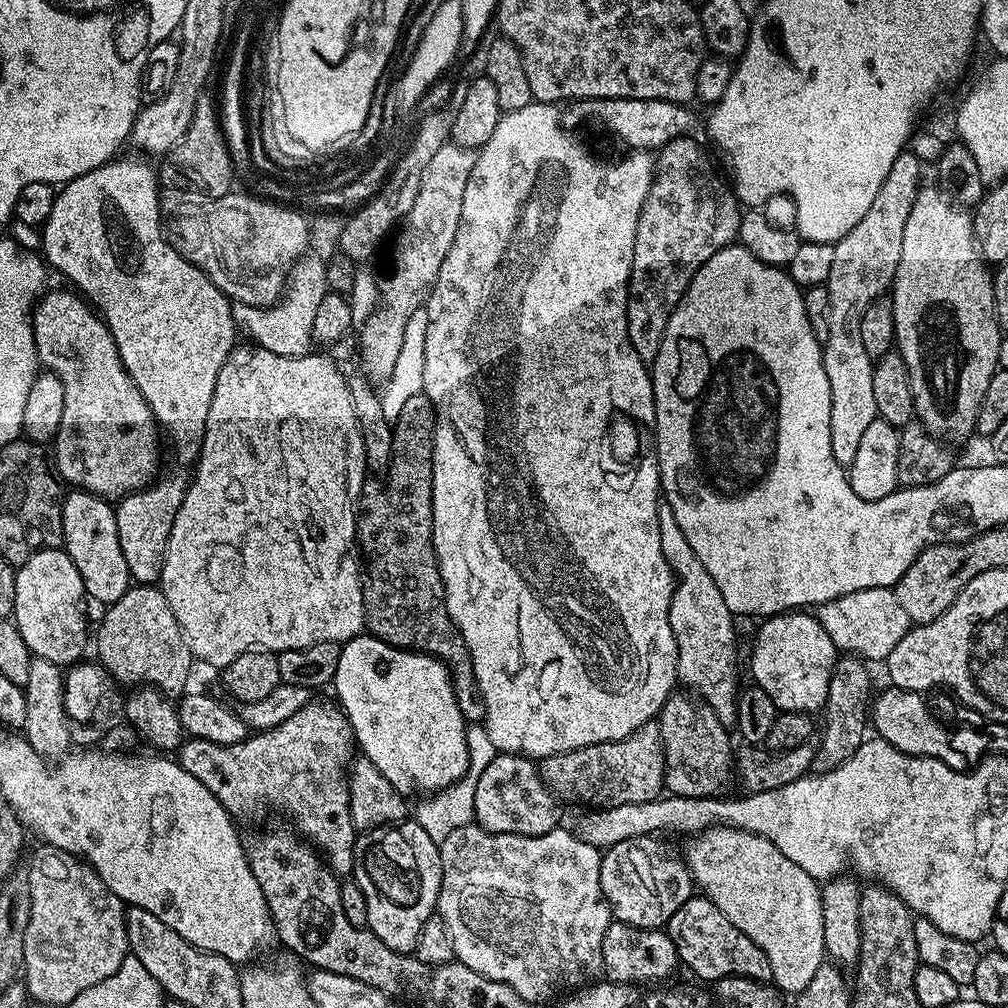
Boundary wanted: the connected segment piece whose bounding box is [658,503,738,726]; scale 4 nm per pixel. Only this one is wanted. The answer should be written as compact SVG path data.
M661 503L658 514L658 534L662 538L662 554L666 554L666 562L670 566L674 577L672 601L670 602L670 630L674 630L674 638L678 646L678 662L676 663L676 675L681 685L685 684L689 693L695 694L703 703L709 704L718 714L718 718L725 726L736 723L736 697L738 695L738 683L736 684L736 628L732 625L734 613L726 606L714 578L698 562L698 554L690 550L690 542L686 542L686 534L678 526L677 519L670 510L670 506Z

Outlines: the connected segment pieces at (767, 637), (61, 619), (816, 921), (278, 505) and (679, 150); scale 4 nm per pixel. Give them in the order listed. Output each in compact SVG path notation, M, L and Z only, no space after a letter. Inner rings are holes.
M782 612L778 616L769 616L756 632L756 641L752 644L752 677L751 679L776 703L780 712L806 712L816 714L826 702L830 690L830 678L838 659L838 649L830 642L830 634L821 624L816 623L812 614L793 614Z
M63 547L47 548L19 565L15 573L11 619L18 626L33 657L59 666L76 664L84 656L84 647L90 644L90 601L84 590L82 574L78 574L78 566L74 566Z
M717 826L707 828L705 832L693 835L689 840L692 841L685 846L682 856L688 865L688 869L692 871L695 887L709 900L712 900L714 906L718 906L718 910L722 910L722 914L726 914L726 918L730 918L730 922L734 922L734 926L738 926L738 930L742 930L742 934L746 934L746 938L753 940L764 951L772 971L771 983L779 988L781 993L789 994L788 992L792 992L791 994L798 994L802 990L806 990L806 986L810 986L810 982L814 982L814 974L818 974L820 967L826 963L824 919L822 918L822 898L820 897L821 885L813 880L810 874L806 874L806 870L802 870L802 866L794 866L794 862L790 862L790 858L786 858L786 854L782 854L782 850L778 850L778 846L771 844L766 837L753 832L747 832L741 828Z
M251 342L241 343L233 348L232 353L226 358L222 370L218 374L218 382L214 386L214 398L210 402L210 414L206 414L206 434L200 447L200 455L195 461L196 477L191 477L186 494L182 498L182 506L174 518L174 526L170 530L170 542L164 555L164 565L160 575L159 587L162 594L166 594L166 602L170 602L170 610L174 610L174 618L178 618L178 626L190 646L193 657L197 661L205 660L208 664L213 664L217 670L223 670L234 662L242 654L253 650L263 650L273 654L279 654L286 650L298 650L306 646L314 646L318 642L334 642L343 645L344 641L352 640L355 636L361 635L365 631L364 623L364 585L362 583L362 568L358 563L358 541L356 538L356 510L360 503L360 491L364 489L366 479L366 465L364 463L364 447L362 446L362 434L358 430L358 418L354 418L354 398L350 398L349 377L340 373L340 368L328 356L283 356L274 354L265 348L258 348Z
M691 135L679 136L655 153L652 185L634 234L628 333L638 358L645 362L656 359L670 314L686 294L694 274L740 235L742 208L735 191L716 177L703 146L692 139Z

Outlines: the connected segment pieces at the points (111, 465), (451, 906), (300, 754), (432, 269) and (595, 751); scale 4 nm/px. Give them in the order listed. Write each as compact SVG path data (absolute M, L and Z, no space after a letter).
M45 291L32 313L40 363L60 379L66 394L62 426L54 441L56 471L61 481L73 489L105 498L123 498L157 479L158 425L146 398L142 398L122 366L110 330L83 296L67 291Z
M475 822L454 830L454 834L450 834L450 838L439 841L439 845L442 882L440 883L438 914L444 919L444 925L450 934L450 942L454 942L454 957L459 963L470 966L470 970L474 970L494 982L502 982L506 986L510 986L530 1006L536 1006L543 1000L554 999L553 1001L555 1001L561 994L567 993L569 990L579 990L599 981L604 976L603 942L608 927L614 923L614 917L612 911L608 909L606 898L602 894L602 882L600 881L601 849L582 842L575 831L568 829L567 832L564 826L558 826L552 832L547 832L541 836L519 836L518 834L488 832Z
M311 699L302 710L298 710L298 714L294 714L294 718L288 718L267 732L249 735L241 744L215 744L209 740L185 739L178 749L178 762L186 774L194 774L194 778L198 778L198 782L202 782L202 786L206 786L206 790L218 798L233 821L260 820L267 814L268 804L285 808L296 819L295 831L322 853L324 863L337 877L348 878L352 876L352 865L356 863L358 835L350 818L348 773L358 745L350 722L344 717L343 708L339 703L329 700Z
M446 143L434 153L434 159L422 174L422 187L408 217L395 233L396 265L392 277L379 285L380 303L360 328L360 364L363 375L373 382L383 382L394 374L394 362L398 362L398 350L402 350L402 334L406 334L406 322L412 309L419 308L428 299L438 270L450 254L454 234L458 234L458 222L462 218L462 194L466 194L466 182L470 170L474 170L476 152L454 143Z
M659 723L643 724L634 734L605 744L582 746L539 761L540 777L556 796L568 804L592 804L597 809L626 806L630 802L650 802L665 791L664 743Z

